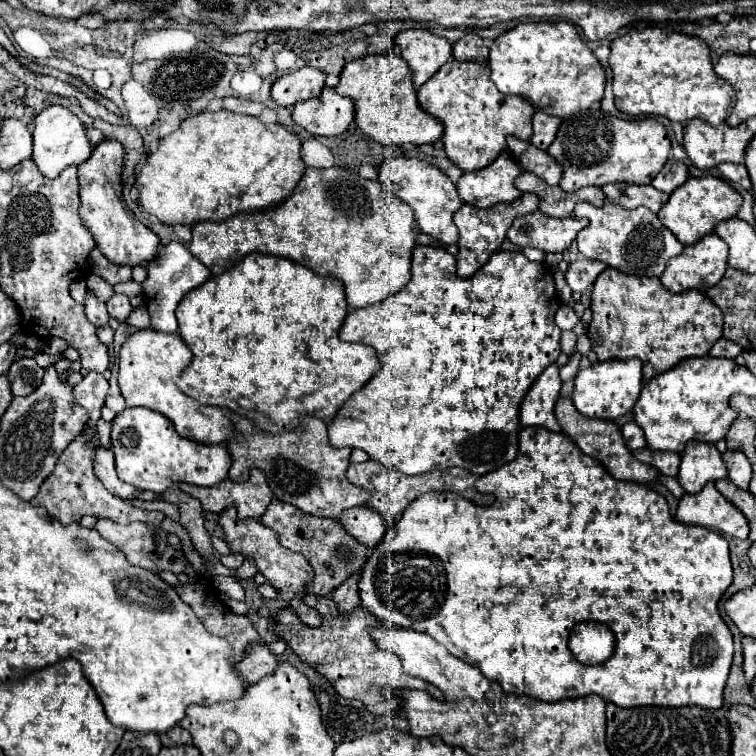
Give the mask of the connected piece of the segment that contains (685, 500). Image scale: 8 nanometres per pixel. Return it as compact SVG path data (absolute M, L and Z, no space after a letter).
M707 483L695 495L685 493L679 499L679 507L677 507L675 517L679 523L685 523L685 525L701 525L701 527L709 527L715 531L723 531L725 535L731 535L737 539L747 539L747 519L743 519L743 513L729 499L725 499L725 495L719 495L719 491L713 483Z

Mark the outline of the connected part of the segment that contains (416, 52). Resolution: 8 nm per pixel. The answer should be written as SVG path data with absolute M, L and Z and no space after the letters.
M423 29L403 31L395 38L403 59L413 69L413 85L419 89L435 71L439 71L451 57L451 43L445 37L437 37Z

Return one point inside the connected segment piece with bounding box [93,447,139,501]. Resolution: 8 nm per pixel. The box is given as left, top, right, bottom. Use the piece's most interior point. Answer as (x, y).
(103, 462)

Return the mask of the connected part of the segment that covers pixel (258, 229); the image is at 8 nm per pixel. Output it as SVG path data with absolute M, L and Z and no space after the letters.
M307 167L293 195L285 203L263 211L237 213L219 223L213 221L195 223L189 251L203 265L207 265L213 271L213 275L219 275L221 271L227 271L229 267L237 265L249 253L287 257L321 277L341 279L345 285L349 307L361 309L387 299L411 279L411 253L419 233L421 231L415 223L415 217L411 215L411 209L399 197L387 195L379 181L361 179L357 173L345 171L341 167L331 169Z

